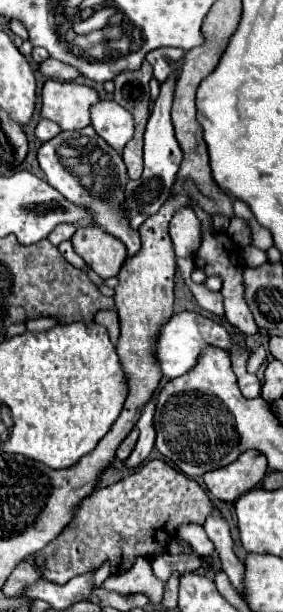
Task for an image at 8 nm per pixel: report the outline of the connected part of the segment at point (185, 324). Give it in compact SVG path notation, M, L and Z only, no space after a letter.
M179 312L179 314L173 314L173 318L161 328L161 336L157 340L157 360L161 364L163 376L167 376L167 378L179 378L179 376L187 374L189 370L193 370L197 366L197 360L199 360L201 350L207 348L207 346L223 348L231 356L233 372L239 378L239 388L243 396L246 398L257 398L261 394L261 382L259 382L259 378L255 374L247 372L249 350L237 346L231 340L229 332L221 324L217 324L211 318L205 318L201 314L195 314L195 312Z

